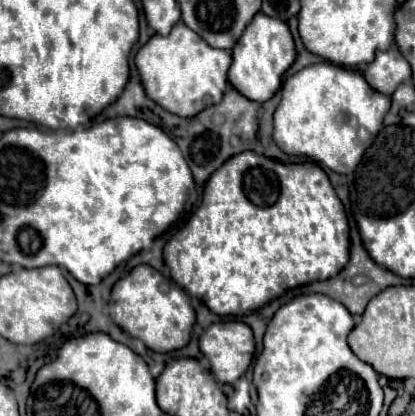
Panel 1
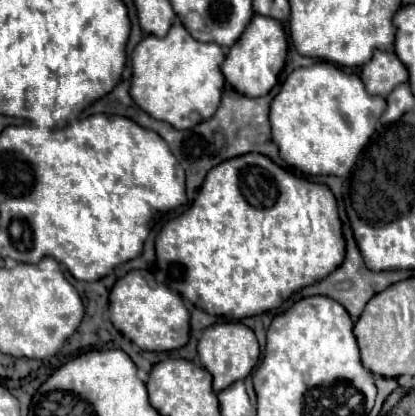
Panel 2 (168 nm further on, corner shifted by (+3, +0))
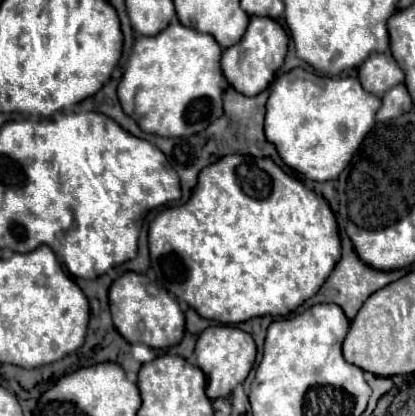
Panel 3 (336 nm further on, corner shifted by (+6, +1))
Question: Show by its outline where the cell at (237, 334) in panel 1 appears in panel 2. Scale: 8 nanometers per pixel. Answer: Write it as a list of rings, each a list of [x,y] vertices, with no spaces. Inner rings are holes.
[[[237,321],[215,323],[203,331],[203,337],[199,339],[199,345],[197,345],[197,353],[199,353],[201,365],[213,375],[215,393],[219,393],[231,383],[245,379],[251,373],[251,369],[259,361],[259,343],[255,339],[255,333],[243,323],[237,323]]]

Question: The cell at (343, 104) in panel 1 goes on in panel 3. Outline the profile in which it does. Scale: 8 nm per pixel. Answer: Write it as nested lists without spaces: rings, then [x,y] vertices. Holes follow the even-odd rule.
[[[294,68],[270,86],[264,134],[290,168],[316,182],[336,180],[374,127],[380,98],[366,92],[358,78],[328,78]]]

